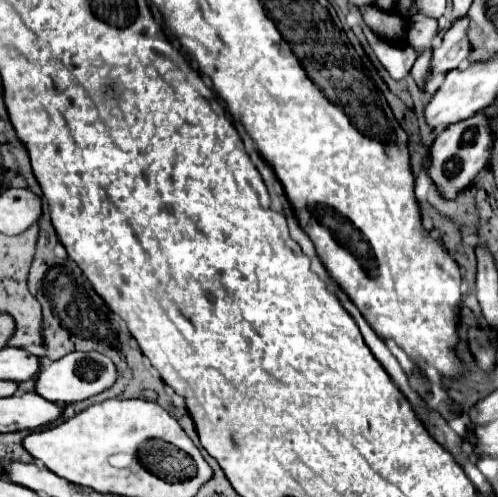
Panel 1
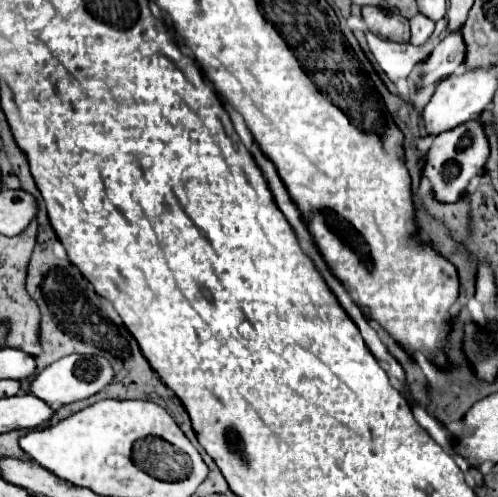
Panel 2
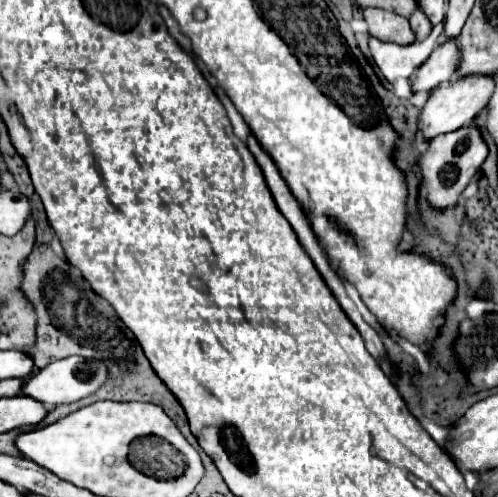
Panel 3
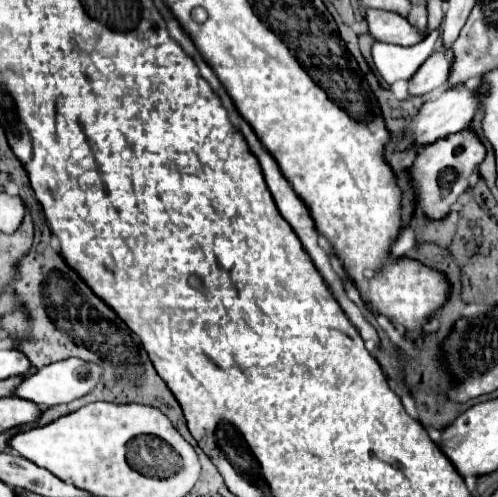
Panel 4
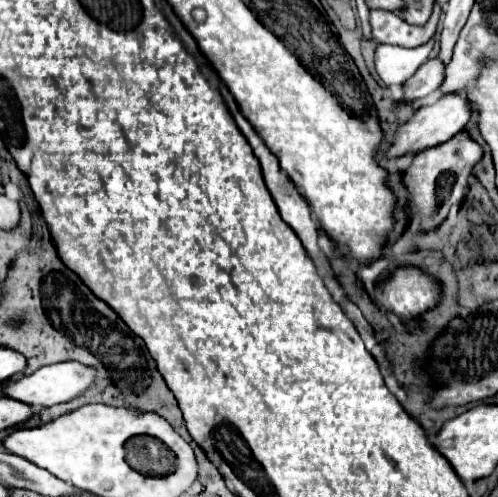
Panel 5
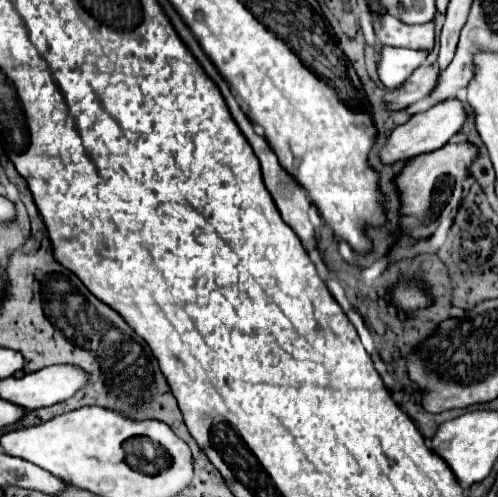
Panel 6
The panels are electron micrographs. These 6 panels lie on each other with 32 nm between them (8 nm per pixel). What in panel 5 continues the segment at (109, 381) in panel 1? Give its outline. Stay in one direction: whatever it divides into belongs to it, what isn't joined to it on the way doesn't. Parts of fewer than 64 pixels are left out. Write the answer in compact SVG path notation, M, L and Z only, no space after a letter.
M68 360L68 362L58 362L58 364L44 366L44 368L36 370L34 374L24 376L22 380L8 384L4 392L6 392L6 396L28 402L36 408L48 408L48 406L54 406L54 404L70 402L76 396L84 394L94 384L94 380L96 380L96 368L94 366L86 366L78 360Z

